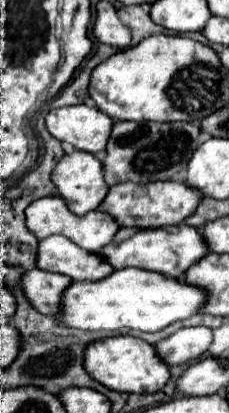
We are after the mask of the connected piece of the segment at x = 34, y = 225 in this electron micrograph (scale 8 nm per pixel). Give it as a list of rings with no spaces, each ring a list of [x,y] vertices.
[[[46,196],[46,198],[34,200],[26,208],[26,226],[38,240],[48,238],[52,234],[60,234],[60,236],[66,236],[68,240],[72,240],[74,244],[78,244],[80,248],[84,248],[86,252],[92,252],[92,254],[98,254],[106,244],[110,244],[112,236],[118,230],[118,224],[110,216],[104,216],[104,212],[94,210],[94,212],[84,214],[84,216],[76,216],[74,212],[68,210],[64,200],[60,200],[58,196]]]

